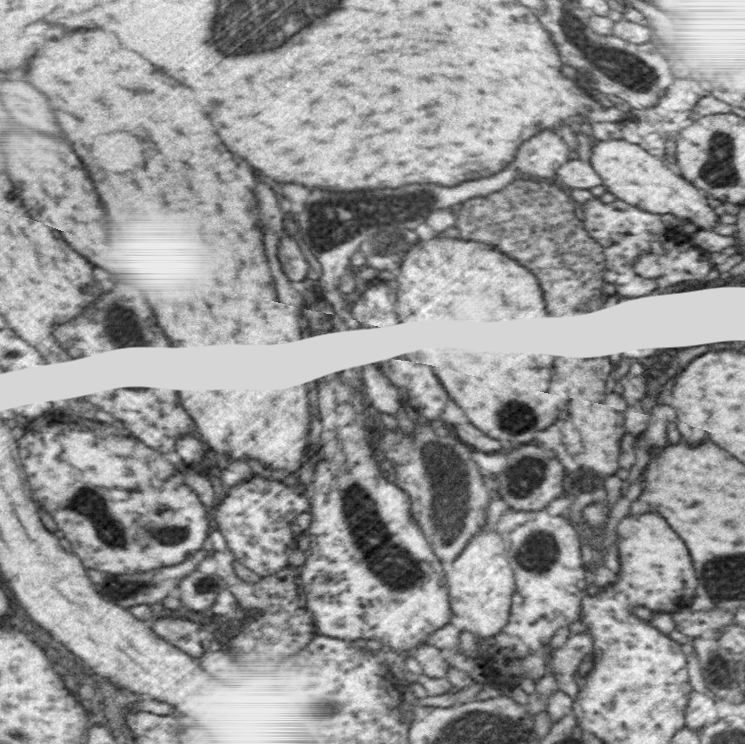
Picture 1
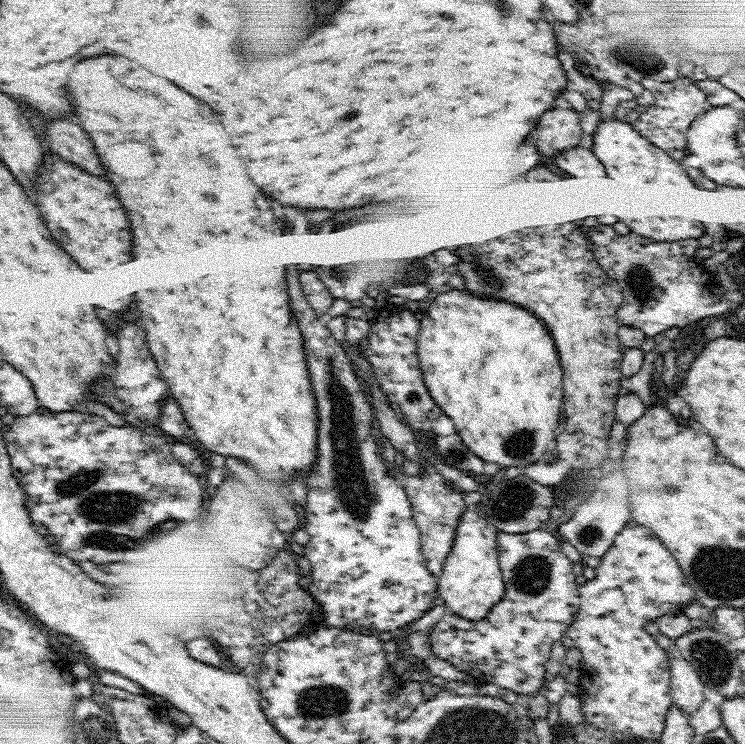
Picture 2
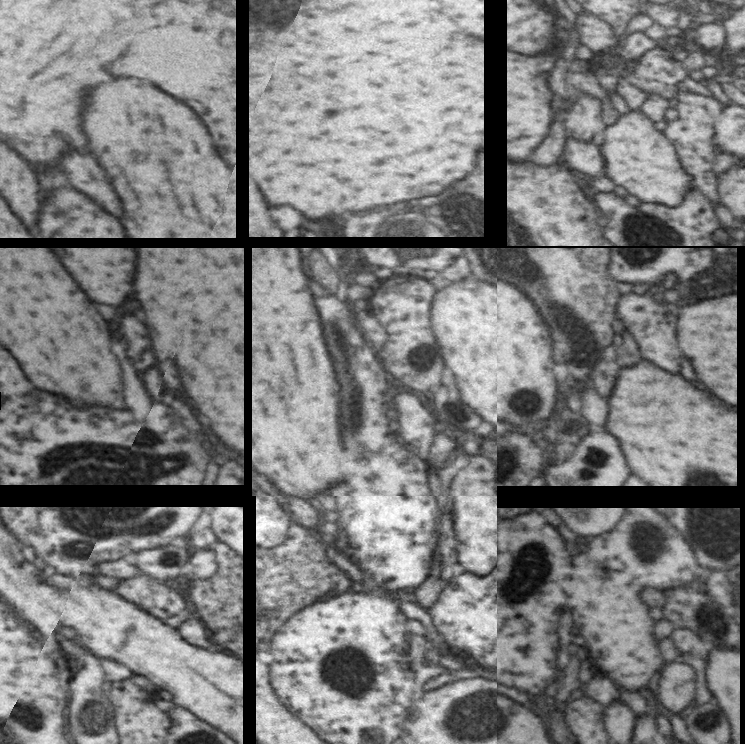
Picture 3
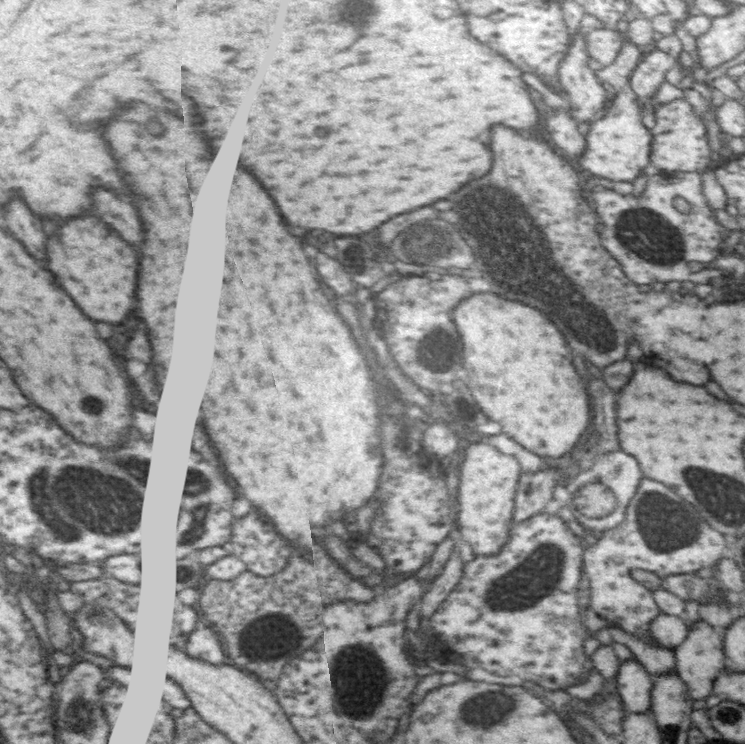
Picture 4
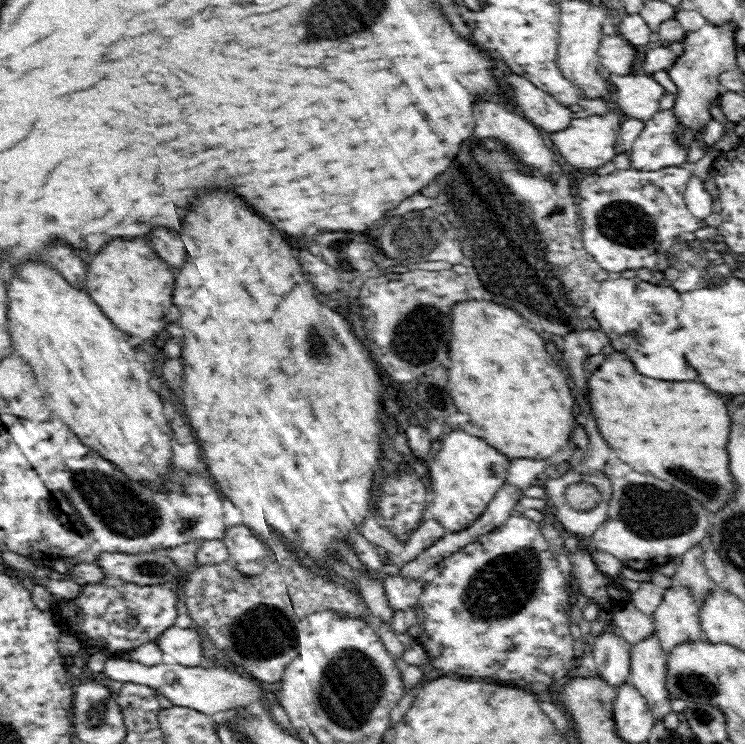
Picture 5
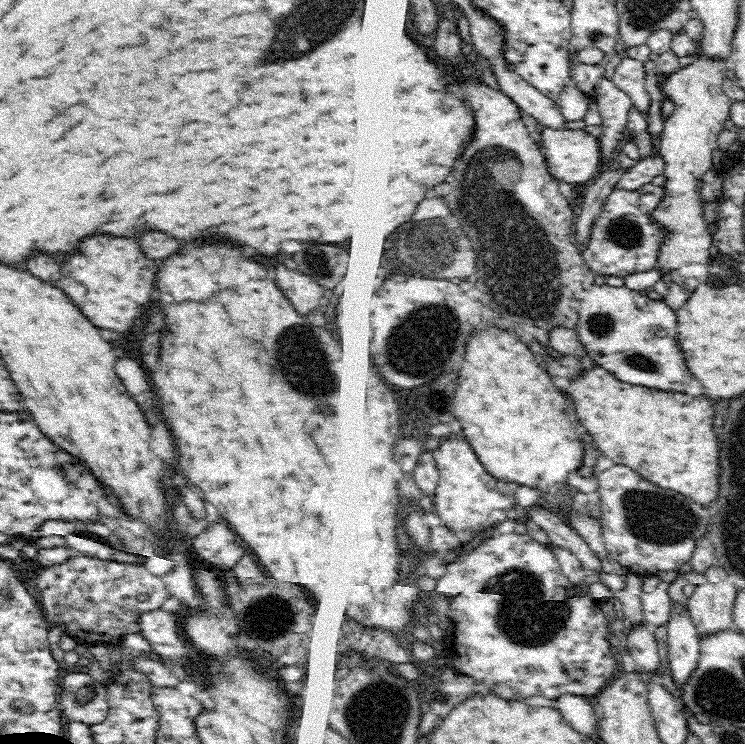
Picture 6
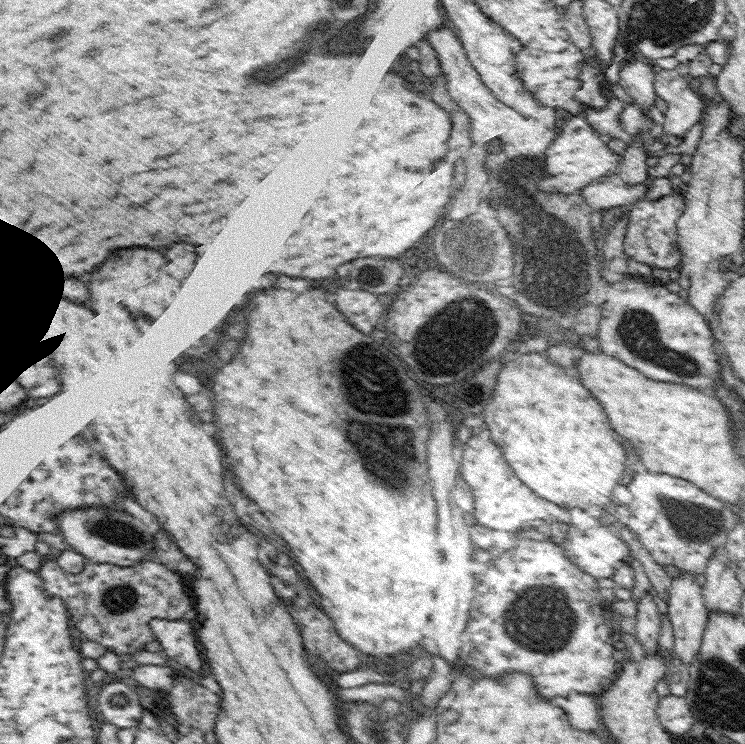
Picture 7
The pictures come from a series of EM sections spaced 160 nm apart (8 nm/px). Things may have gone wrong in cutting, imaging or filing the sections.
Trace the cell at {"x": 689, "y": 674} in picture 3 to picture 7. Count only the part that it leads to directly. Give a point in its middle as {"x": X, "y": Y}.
{"x": 723, "y": 591}

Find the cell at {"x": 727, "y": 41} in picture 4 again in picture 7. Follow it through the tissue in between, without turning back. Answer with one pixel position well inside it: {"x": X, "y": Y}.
{"x": 711, "y": 229}

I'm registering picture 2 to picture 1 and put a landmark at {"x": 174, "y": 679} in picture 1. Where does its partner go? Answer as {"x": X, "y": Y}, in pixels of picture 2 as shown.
{"x": 161, "y": 665}

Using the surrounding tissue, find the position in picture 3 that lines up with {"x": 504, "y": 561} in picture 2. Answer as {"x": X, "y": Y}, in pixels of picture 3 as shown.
{"x": 501, "y": 538}

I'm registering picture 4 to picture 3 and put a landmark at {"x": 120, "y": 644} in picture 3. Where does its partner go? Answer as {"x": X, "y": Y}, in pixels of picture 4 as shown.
{"x": 108, "y": 652}

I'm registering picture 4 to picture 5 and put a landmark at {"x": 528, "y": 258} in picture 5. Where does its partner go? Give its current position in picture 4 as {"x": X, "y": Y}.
{"x": 547, "y": 263}

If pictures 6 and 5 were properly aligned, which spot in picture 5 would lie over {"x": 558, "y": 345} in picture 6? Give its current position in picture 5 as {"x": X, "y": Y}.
{"x": 561, "y": 331}

